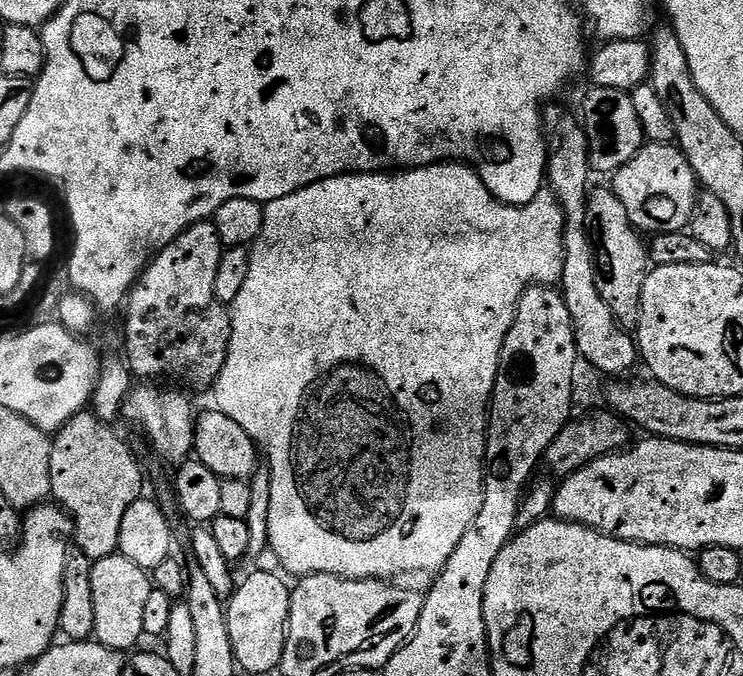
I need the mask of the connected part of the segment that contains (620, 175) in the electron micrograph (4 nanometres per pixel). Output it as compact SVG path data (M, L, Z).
M645 143L617 172L611 173L610 187L626 206L633 228L644 234L679 232L689 227L698 195L698 181L690 162L675 143Z

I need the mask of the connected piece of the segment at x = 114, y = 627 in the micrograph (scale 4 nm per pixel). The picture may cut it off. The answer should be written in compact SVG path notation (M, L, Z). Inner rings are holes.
M117 554L95 561L90 574L90 590L94 594L95 639L115 652L127 653L135 649L135 644L145 639L142 618L153 587L149 573L134 566L130 558Z

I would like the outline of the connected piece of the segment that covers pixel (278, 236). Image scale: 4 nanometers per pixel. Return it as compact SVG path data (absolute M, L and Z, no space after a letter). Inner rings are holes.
M441 162L441 163L438 163L438 164L427 164L427 166L426 166L426 167L425 167L425 168L414 168L414 169L411 169L411 170L400 170L400 171L397 171L397 172L396 172L396 173L395 173L395 174L389 174L389 173L388 173L388 172L387 172L387 171L382 171L382 172L354 172L354 173L351 173L351 174L345 174L345 175L343 175L343 176L331 176L331 177L330 177L330 178L326 178L326 179L325 179L325 180L319 180L319 181L318 181L318 182L314 182L314 183L313 183L313 184L311 184L311 185L310 185L310 186L306 186L306 187L305 187L305 188L303 188L303 189L302 189L302 190L298 190L298 191L297 191L297 192L295 192L295 193L294 193L294 194L286 194L286 198L278 198L278 199L277 199L277 200L271 200L271 201L270 201L270 203L268 203L268 204L266 204L266 205L264 205L264 221L263 221L263 222L262 222L262 234L258 234L258 238L257 238L257 239L256 239L256 242L255 242L255 244L253 244L253 245L251 245L251 248L250 248L250 251L251 251L251 253L252 253L252 257L251 257L251 258L250 258L250 274L249 274L249 275L248 275L248 277L247 277L247 278L246 278L246 282L245 282L245 284L243 284L243 286L242 286L242 290L241 290L241 291L240 291L240 292L239 292L239 293L238 293L238 298L234 298L234 302L233 302L233 303L232 303L232 304L231 304L231 305L230 305L230 315L231 315L231 318L232 318L232 333L231 333L231 334L230 334L230 346L229 346L229 347L228 347L228 357L227 357L227 358L226 358L226 362L225 362L225 363L224 363L224 365L223 365L223 366L222 366L222 370L221 370L221 371L220 371L220 376L219 376L219 377L218 377L218 378L217 378L217 380L216 380L216 382L215 382L215 385L214 385L214 391L216 391L216 404L215 404L215 407L216 407L216 408L217 408L217 409L218 409L218 410L219 410L219 411L220 411L220 412L221 412L221 413L222 413L222 414L226 414L226 415L227 415L227 416L229 416L229 417L230 417L230 418L234 418L234 422L238 422L238 426L242 426L242 430L246 430L246 434L250 434L250 438L251 438L251 439L252 439L252 440L254 440L254 441L256 441L256 443L257 443L257 445L260 445L260 446L262 446L262 448L263 448L263 451L264 451L264 448L265 448L265 450L266 450L266 451L268 451L268 461L266 461L266 467L267 467L267 469L268 469L268 471L269 471L269 472L271 472L271 473L272 473L272 481L271 481L271 482L270 482L270 522L269 522L269 523L268 523L268 548L269 548L269 549L270 549L270 552L273 552L273 554L274 554L274 555L276 555L276 556L277 556L277 558L278 558L278 559L280 559L280 564L281 564L281 566L282 566L282 567L284 567L284 568L285 568L285 570L284 570L284 569L283 569L283 571L284 571L284 572L285 572L285 573L287 573L287 575L288 575L288 576L289 576L289 577L291 577L291 576L290 576L290 575L292 575L292 578L299 578L299 577L302 577L302 576L313 576L313 574L315 574L315 572L322 572L322 573L324 573L324 574L334 574L334 575L335 575L335 576L345 576L345 577L346 577L346 579L347 579L347 580L369 580L369 579L371 579L371 578L400 578L400 575L402 575L402 574L403 574L403 572L432 572L432 573L431 573L431 574L436 574L436 573L439 573L439 571L440 571L440 569L442 569L442 568L444 568L444 567L445 567L445 566L446 566L446 562L447 562L447 561L448 561L448 559L449 559L449 558L450 558L450 554L454 554L454 546L458 546L458 541L460 541L460 539L461 539L461 538L462 538L462 534L466 534L466 526L470 526L470 522L474 522L474 518L475 518L475 517L476 517L476 516L477 516L477 515L478 515L478 510L482 510L482 502L483 502L483 501L484 501L484 451L485 451L485 450L486 450L486 442L487 442L487 441L488 441L488 410L489 410L489 407L490 407L490 405L491 405L491 402L492 402L492 391L493 391L493 390L494 390L494 382L495 382L495 381L496 381L496 375L497 375L497 374L498 374L498 362L499 362L499 361L500 361L500 355L501 355L501 354L502 354L502 346L503 346L503 345L504 345L504 343L505 343L505 342L506 342L506 334L510 334L510 326L511 326L511 325L512 325L512 323L513 323L513 322L514 322L514 318L515 318L515 317L516 317L516 304L517 304L517 302L518 302L518 301L520 301L520 296L521 296L521 294L522 294L522 293L523 293L523 292L524 292L524 290L525 290L525 288L527 288L527 287L529 287L529 285L531 285L531 284L532 284L532 283L533 283L533 282L552 282L552 280L553 280L553 281L555 281L555 280L556 280L556 279L557 279L557 277L559 277L559 275L560 275L560 273L561 273L561 272L563 272L563 270L564 270L564 225L565 225L565 223L566 223L566 217L565 217L565 215L564 215L564 210L563 210L563 208L561 208L561 207L560 207L560 205L559 205L559 203L558 203L558 201L557 201L557 199L556 199L556 195L555 195L555 194L553 194L553 192L552 192L552 191L550 191L550 190L541 190L541 191L540 191L540 192L539 192L539 193L538 193L538 194L537 194L537 196L535 196L535 198L534 198L534 199L533 199L533 200L532 200L532 201L530 201L530 202L529 202L529 203L528 203L528 204L521 204L521 205L518 205L518 204L504 204L504 203L502 203L502 201L500 201L500 200L497 200L497 199L496 199L496 197L495 197L495 196L493 196L493 195L492 195L492 192L491 192L491 190L490 190L490 189L489 189L489 188L487 188L487 186L486 186L486 185L485 185L485 184L484 184L484 183L483 183L483 182L482 182L482 178L481 178L481 177L480 177L480 173L479 173L479 172L477 172L477 171L476 171L476 169L475 169L475 168L473 168L473 167L471 167L471 166L469 166L469 165L467 165L467 164L465 164L465 163L463 163L463 162Z

